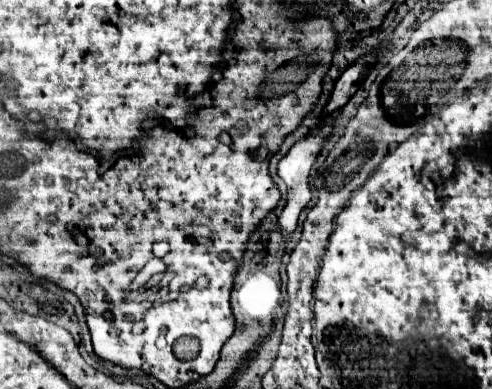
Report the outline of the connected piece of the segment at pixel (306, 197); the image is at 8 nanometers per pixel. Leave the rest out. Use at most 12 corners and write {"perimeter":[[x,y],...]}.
{"perimeter":[[331,122],[287,152],[277,174],[287,186],[279,214],[285,238],[311,200],[309,170],[331,134]]}

